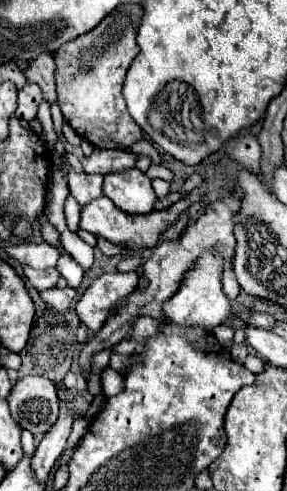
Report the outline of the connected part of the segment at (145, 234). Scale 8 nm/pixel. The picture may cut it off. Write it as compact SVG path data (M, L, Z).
M195 187L195 189L187 195L187 201L179 199L179 201L173 203L167 211L155 211L155 213L149 213L147 217L139 217L139 215L127 215L127 213L119 211L119 209L113 205L113 201L107 199L107 197L97 197L97 199L93 199L93 201L89 201L89 203L81 209L79 229L85 229L85 231L89 231L89 233L93 233L93 235L99 235L99 237L105 237L105 239L111 241L111 243L123 243L123 245L127 245L127 247L131 247L131 249L151 247L151 245L157 243L157 239L159 239L159 235L163 233L165 225L177 221L179 213L185 211L185 209L189 209L189 207L191 207L195 201L199 201L199 199L201 199L201 189Z

